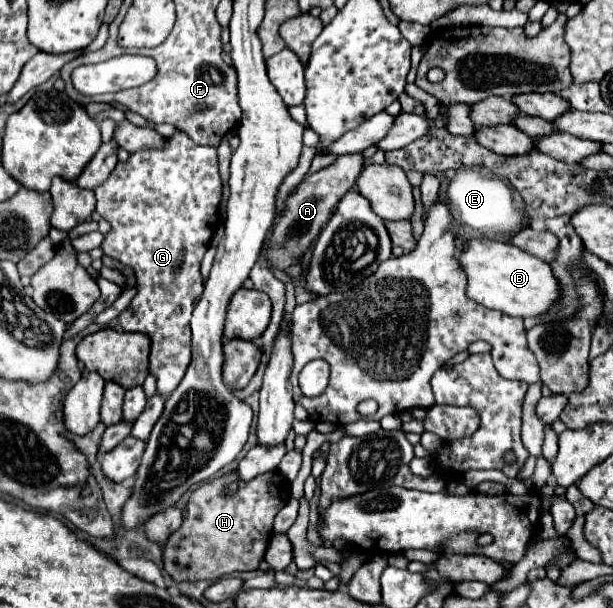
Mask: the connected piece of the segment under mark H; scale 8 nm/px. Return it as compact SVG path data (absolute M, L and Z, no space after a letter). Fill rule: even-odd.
M229 472L201 484L187 502L181 528L169 536L163 548L165 572L175 582L193 582L217 580L235 570L257 570L273 534L273 520L289 500L289 486L289 480L279 472L265 472L249 482L243 482L237 472ZM227 482L239 482L239 492L231 498L223 498L221 494L223 484Z

